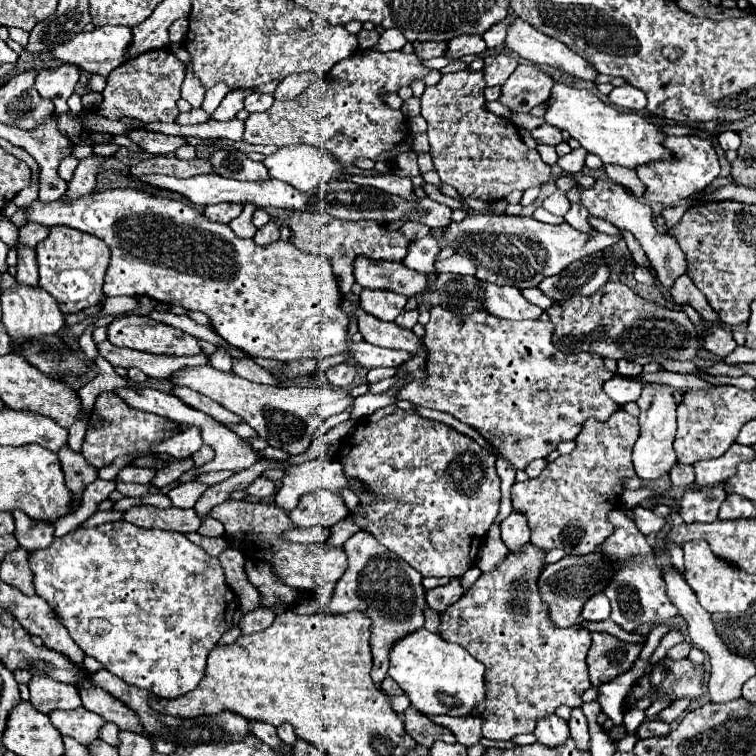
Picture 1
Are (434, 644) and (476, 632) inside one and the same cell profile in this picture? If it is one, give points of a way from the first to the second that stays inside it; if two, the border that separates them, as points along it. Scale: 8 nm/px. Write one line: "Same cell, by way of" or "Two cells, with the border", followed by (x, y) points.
Two cells, with the border (439, 634), (446, 641), (457, 643), (464, 647), (466, 651), (472, 654), (472, 657), (475, 657), (486, 666), (484, 677), (486, 678), (487, 686)

